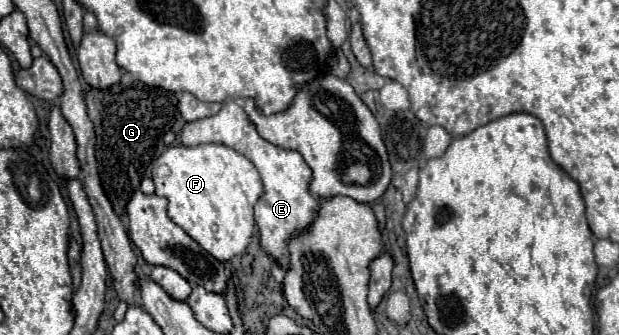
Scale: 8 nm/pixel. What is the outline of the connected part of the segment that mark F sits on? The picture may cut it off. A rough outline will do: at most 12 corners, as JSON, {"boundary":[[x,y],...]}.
{"boundary":[[226,145],[168,147],[168,217],[218,261],[242,255],[264,195]]}

